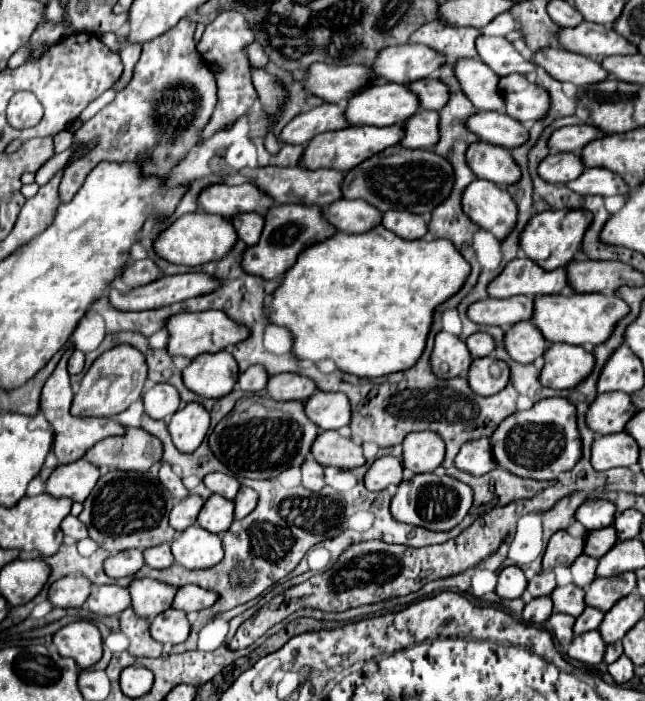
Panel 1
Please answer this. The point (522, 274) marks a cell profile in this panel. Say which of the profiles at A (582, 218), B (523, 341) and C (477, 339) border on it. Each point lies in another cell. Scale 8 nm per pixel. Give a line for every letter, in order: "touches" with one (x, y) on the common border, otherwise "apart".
A: touches (540, 265)
B: apart
C: apart

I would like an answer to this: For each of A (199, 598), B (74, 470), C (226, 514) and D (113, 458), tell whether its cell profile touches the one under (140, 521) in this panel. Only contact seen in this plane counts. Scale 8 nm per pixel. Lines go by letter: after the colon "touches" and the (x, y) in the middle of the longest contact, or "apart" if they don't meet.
A: apart
B: touches (93, 487)
C: apart
D: touches (131, 470)

